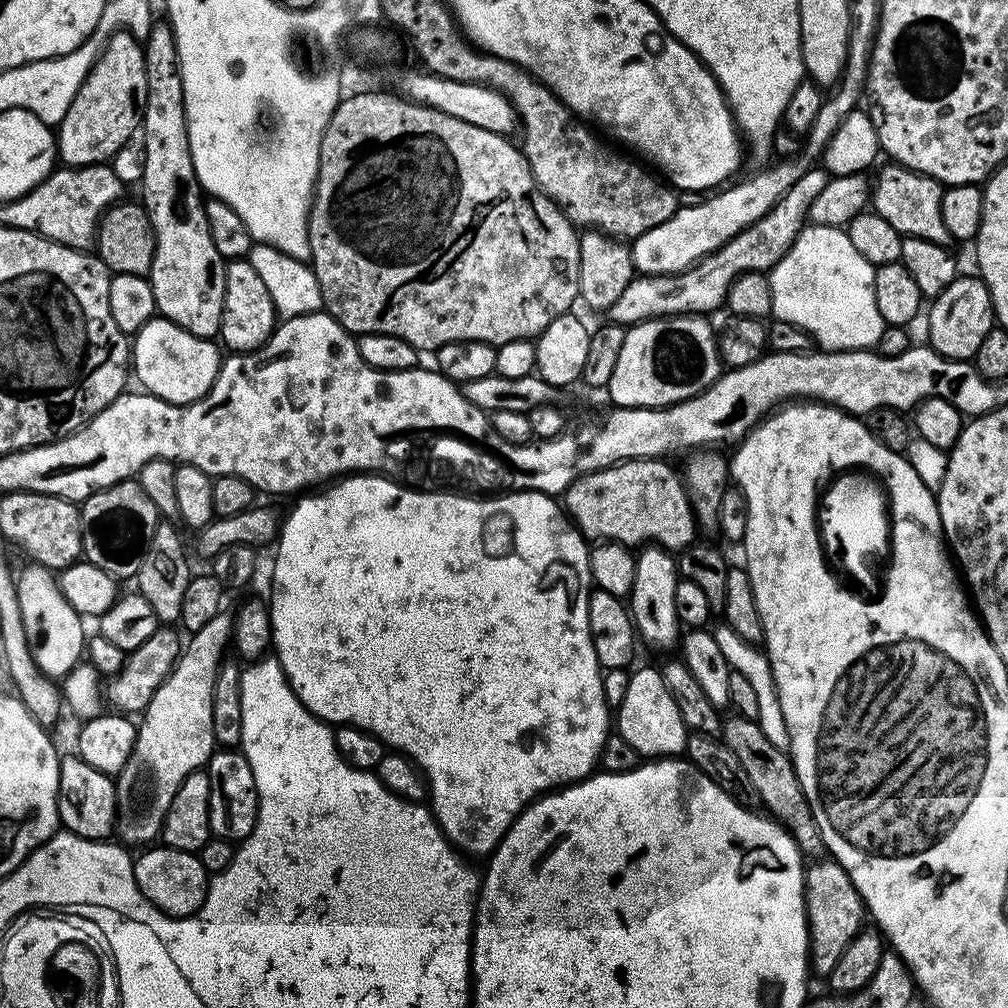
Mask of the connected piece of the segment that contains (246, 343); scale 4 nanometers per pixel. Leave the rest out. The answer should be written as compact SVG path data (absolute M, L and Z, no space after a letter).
M233 259L224 270L224 309L218 333L219 339L224 339L223 347L233 353L254 352L272 337L277 323L278 309L266 282L262 282L262 274L248 259Z

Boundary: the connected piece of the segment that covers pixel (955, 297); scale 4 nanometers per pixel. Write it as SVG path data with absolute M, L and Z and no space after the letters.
M972 274L972 276L957 275L956 279L950 282L950 286L946 286L946 290L942 290L942 294L935 297L931 304L932 309L928 312L928 336L932 339L929 340L932 349L948 357L949 360L971 361L994 327L992 294L984 285L983 280L976 274Z

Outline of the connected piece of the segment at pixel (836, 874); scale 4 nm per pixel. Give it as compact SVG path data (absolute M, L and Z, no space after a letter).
M820 858L807 865L804 874L804 913L808 916L810 968L820 978L827 978L838 966L838 958L866 924L864 900L858 894L848 872L831 858Z

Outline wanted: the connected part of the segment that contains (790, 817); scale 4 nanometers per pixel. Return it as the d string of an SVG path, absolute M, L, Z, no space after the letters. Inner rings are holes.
M733 714L722 724L722 739L732 752L742 762L742 770L746 770L748 788L756 791L756 796L765 804L767 815L776 823L782 825L794 838L800 848L801 856L805 858L820 858L826 849L822 842L822 834L814 822L814 814L806 802L806 794L798 782L798 774L792 765L792 757L782 750L768 736L760 736L759 723L741 714Z

